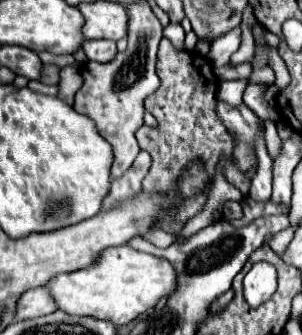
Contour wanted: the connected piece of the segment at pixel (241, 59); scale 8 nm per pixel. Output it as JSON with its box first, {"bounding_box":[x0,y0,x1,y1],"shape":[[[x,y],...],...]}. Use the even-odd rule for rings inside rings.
{"bounding_box":[230,24,256,66],"shape":[[[241,24],[241,28],[243,33],[242,42],[240,44],[240,50],[236,54],[232,54],[232,60],[230,60],[232,66],[252,64],[254,62],[254,56],[256,56],[256,46],[250,28],[243,24]]]}

